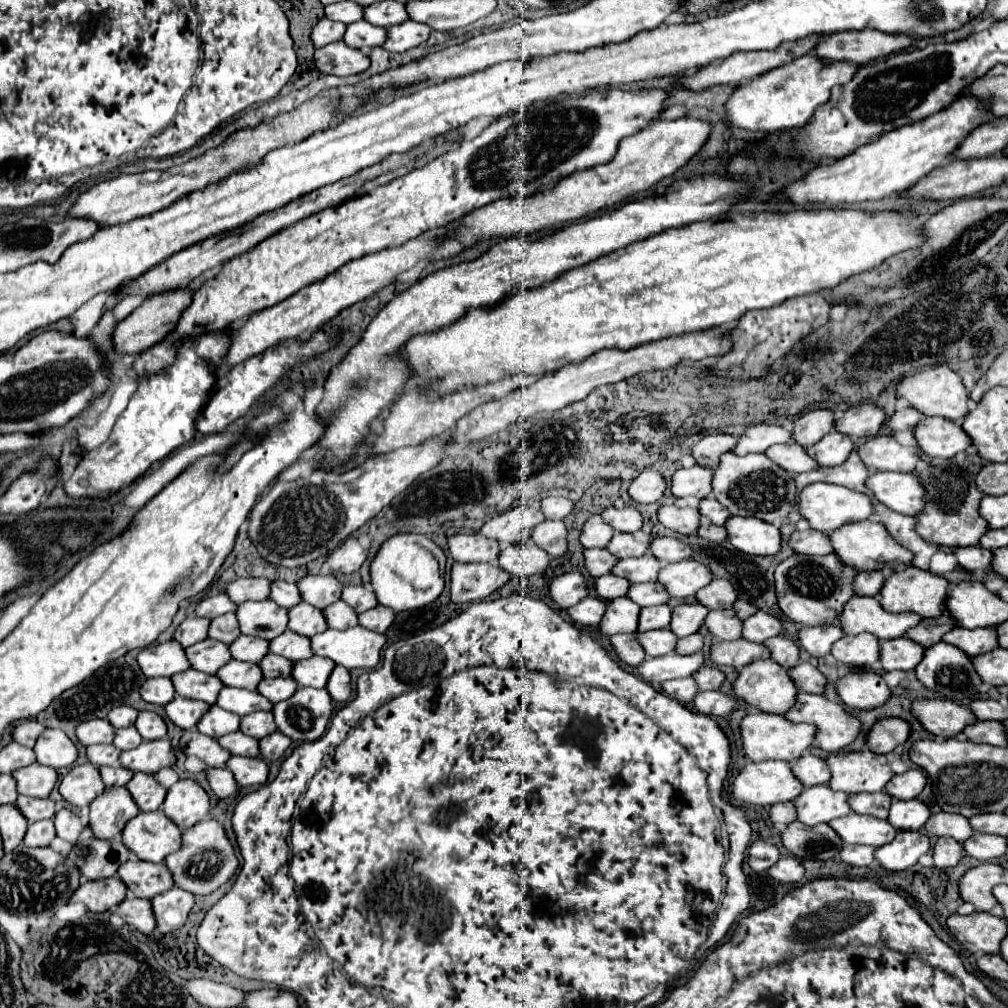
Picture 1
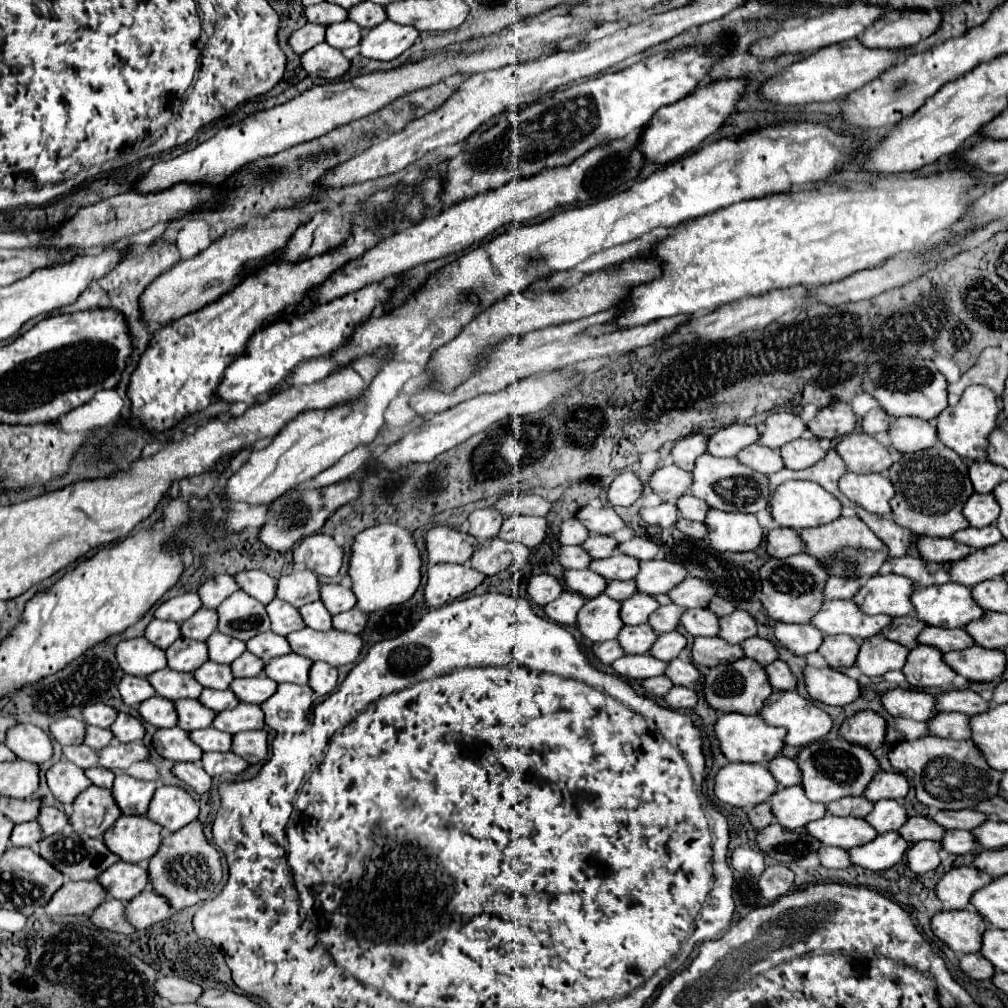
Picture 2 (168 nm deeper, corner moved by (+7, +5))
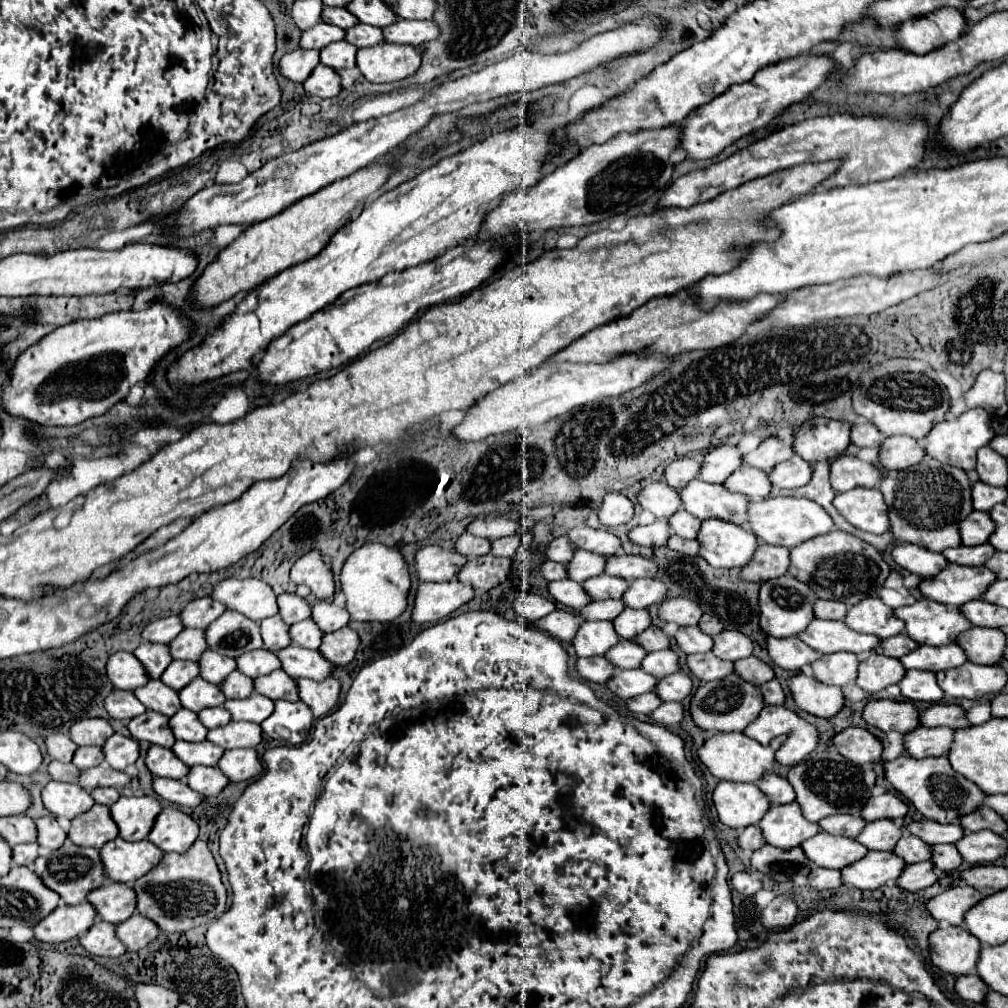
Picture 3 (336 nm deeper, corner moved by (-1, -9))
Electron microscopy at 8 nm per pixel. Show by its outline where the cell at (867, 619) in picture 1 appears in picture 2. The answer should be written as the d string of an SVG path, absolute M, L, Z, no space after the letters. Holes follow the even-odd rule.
M830 600L822 604L822 612L814 616L814 626L824 634L848 634L852 638L866 640L880 634L892 622L886 614L868 616L854 600Z

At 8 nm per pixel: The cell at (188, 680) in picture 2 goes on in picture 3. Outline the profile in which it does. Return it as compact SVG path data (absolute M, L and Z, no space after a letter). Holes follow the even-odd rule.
M150 680L146 686L134 690L134 696L150 710L150 708L182 708L178 702L178 692L170 690L160 680Z

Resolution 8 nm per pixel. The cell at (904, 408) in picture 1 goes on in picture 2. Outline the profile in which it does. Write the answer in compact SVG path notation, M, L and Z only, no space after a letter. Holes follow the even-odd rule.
M874 408L874 410L870 410L870 412L862 418L862 430L864 430L866 434L888 432L888 428L890 428L890 420L892 420L892 416L890 416L886 410L882 410L882 408Z

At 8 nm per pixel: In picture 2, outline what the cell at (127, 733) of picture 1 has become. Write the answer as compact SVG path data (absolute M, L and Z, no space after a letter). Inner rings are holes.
M88 726L86 730L88 730L88 732L86 732L86 740L84 740L84 744L92 746L92 748L96 748L96 750L102 750L102 748L106 748L106 746L108 746L108 744L114 740L114 734L112 734L112 730L108 730L108 728Z

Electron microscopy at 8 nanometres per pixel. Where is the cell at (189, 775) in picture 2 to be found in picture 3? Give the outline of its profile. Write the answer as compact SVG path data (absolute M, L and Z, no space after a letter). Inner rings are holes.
M154 778L152 780L152 790L172 802L172 804L178 804L178 806L184 806L184 808L194 808L198 806L198 802L202 802L202 796L200 794L194 794L186 782L180 782L180 780L170 780L170 778Z

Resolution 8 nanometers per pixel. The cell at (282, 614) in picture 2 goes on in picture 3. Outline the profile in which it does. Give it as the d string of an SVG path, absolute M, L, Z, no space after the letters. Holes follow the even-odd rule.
M270 616L270 618L264 618L260 620L260 634L262 634L262 640L264 640L264 650L270 650L270 652L278 652L280 648L286 648L290 646L290 636L286 634L288 630L288 624L282 622L282 618L276 616Z

